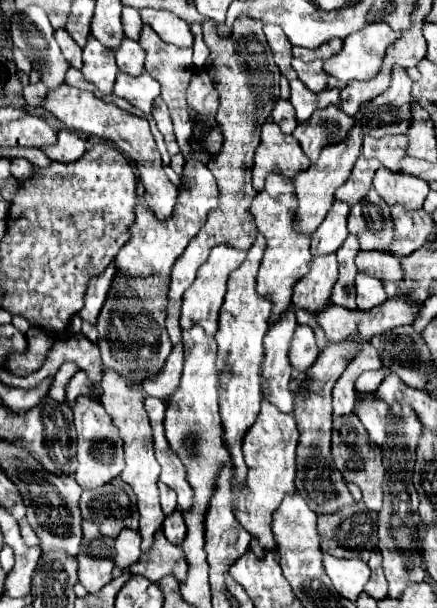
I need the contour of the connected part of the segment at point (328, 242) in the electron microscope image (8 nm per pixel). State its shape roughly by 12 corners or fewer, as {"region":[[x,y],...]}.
{"region":[[334,201],[312,235],[314,257],[338,251],[348,237],[350,207]]}

